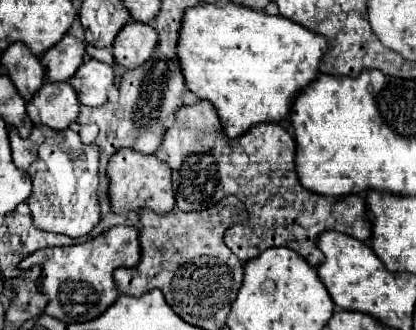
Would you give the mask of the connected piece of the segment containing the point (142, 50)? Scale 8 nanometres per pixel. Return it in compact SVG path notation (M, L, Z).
M137 21L129 23L115 37L113 43L115 61L125 69L135 69L153 55L157 41L159 41L159 33L155 27Z

